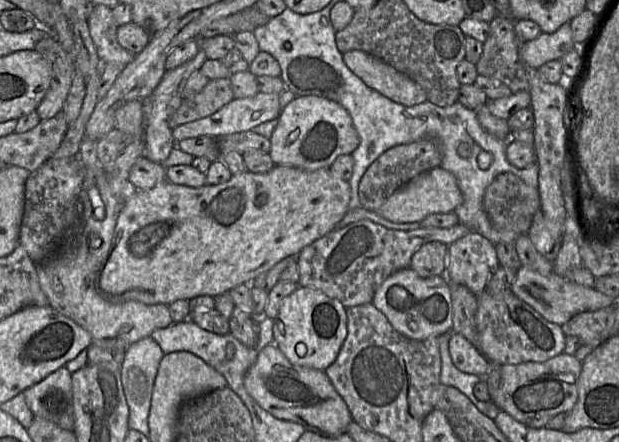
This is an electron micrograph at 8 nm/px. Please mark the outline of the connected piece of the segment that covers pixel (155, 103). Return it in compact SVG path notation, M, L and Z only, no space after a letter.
M199 50L197 55L181 66L165 72L160 84L148 97L147 101L147 121L144 128L144 152L143 156L155 163L163 163L169 156L172 148L176 145L173 138L169 121L174 112L182 102L181 94L190 75L199 71L203 63L207 60L205 52Z

